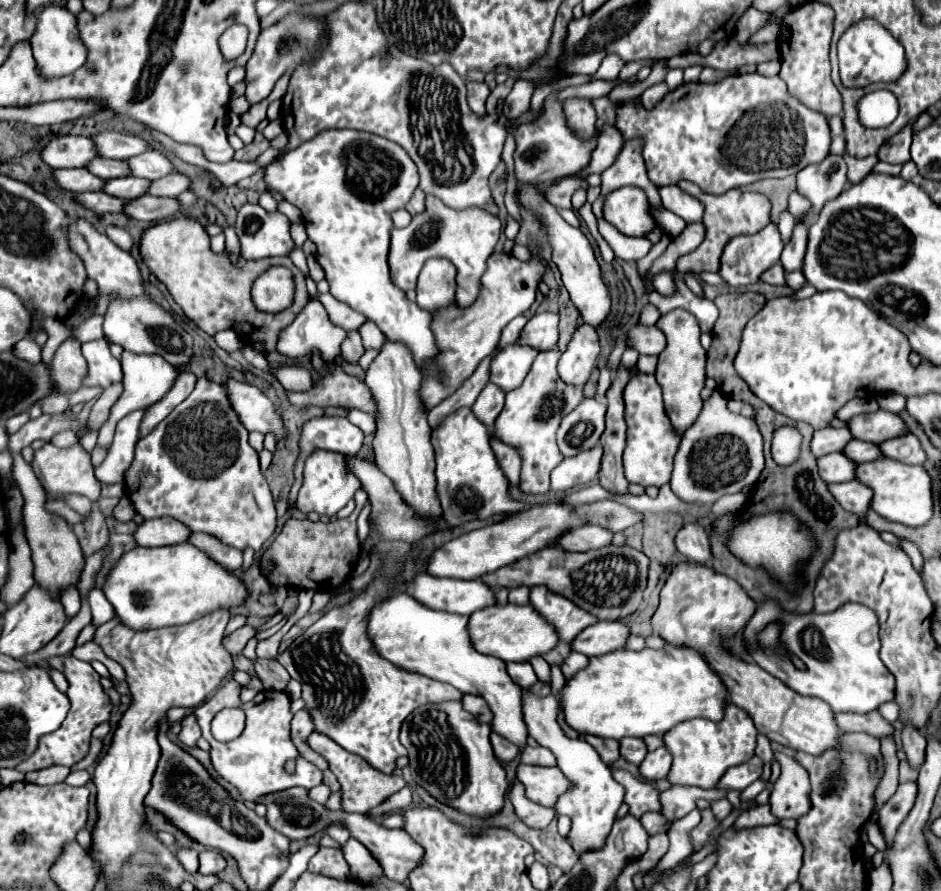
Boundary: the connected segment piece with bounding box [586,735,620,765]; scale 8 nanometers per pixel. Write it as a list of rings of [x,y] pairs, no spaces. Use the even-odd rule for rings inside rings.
[[[588,735],[586,741],[598,751],[600,759],[606,763],[606,765],[612,765],[618,757],[620,757],[620,751],[618,751],[618,743],[616,741],[608,741],[608,739],[602,739],[602,737],[592,737]]]

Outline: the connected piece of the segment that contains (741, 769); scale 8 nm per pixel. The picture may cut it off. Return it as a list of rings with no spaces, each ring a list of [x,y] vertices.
[[[754,755],[750,761],[728,769],[728,773],[724,773],[724,777],[720,779],[720,785],[718,785],[718,787],[730,789],[730,791],[732,791],[732,789],[744,791],[750,783],[754,783],[756,779],[760,779],[760,775],[762,775],[762,765],[764,765],[762,759]]]

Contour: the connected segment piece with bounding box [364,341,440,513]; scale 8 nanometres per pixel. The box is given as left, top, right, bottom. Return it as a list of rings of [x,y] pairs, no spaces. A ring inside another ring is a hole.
[[[384,343],[384,349],[378,353],[370,369],[366,371],[366,385],[372,391],[372,397],[376,401],[376,435],[374,435],[374,453],[376,453],[376,465],[382,473],[392,477],[396,489],[400,489],[400,495],[408,505],[416,505],[416,509],[424,509],[424,513],[440,513],[440,503],[436,501],[436,481],[434,481],[434,451],[430,443],[430,425],[428,425],[428,409],[424,407],[420,399],[420,383],[422,375],[412,365],[412,357],[400,349],[400,345],[388,345]]]

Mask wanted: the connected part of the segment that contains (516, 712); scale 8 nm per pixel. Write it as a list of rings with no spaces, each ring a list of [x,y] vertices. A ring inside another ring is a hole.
[[[396,593],[376,603],[368,613],[366,623],[368,637],[380,657],[408,673],[420,673],[430,679],[450,683],[462,693],[476,693],[484,697],[494,713],[492,731],[518,747],[526,747],[528,729],[523,719],[520,687],[508,677],[504,661],[472,649],[466,631],[468,617],[448,611],[432,611],[406,593]]]

